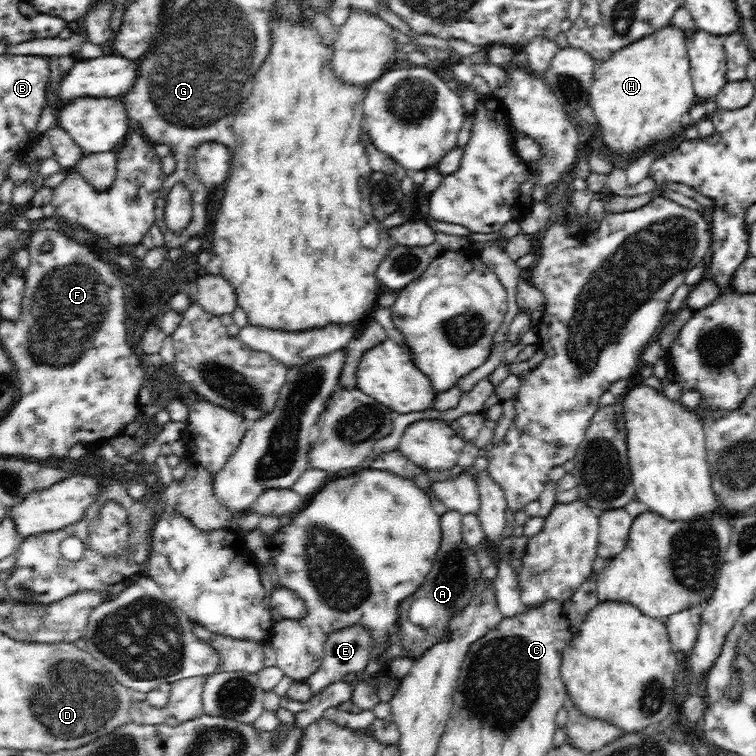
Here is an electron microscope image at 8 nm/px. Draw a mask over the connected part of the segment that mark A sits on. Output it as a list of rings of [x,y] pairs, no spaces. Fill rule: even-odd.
[[[449,510],[441,516],[442,540],[436,560],[422,586],[401,609],[399,620],[401,643],[417,656],[422,656],[435,644],[449,640],[449,636],[446,636],[449,618],[468,608],[477,582],[481,578],[482,568],[478,564],[474,547],[466,544],[462,536],[462,515],[456,510]]]

